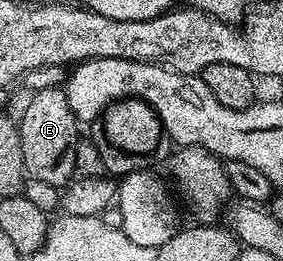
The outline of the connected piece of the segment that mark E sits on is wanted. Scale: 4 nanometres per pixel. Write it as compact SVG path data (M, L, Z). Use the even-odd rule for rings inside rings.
M59 86L34 91L30 97L32 98L28 100L27 107L23 110L23 115L18 115L17 118L19 136L21 138L23 173L27 178L45 180L45 184L53 184L62 188L72 181L73 175L76 173L75 146L77 135L75 136L75 126L77 127L77 120L69 108L69 100L65 96L65 92Z

